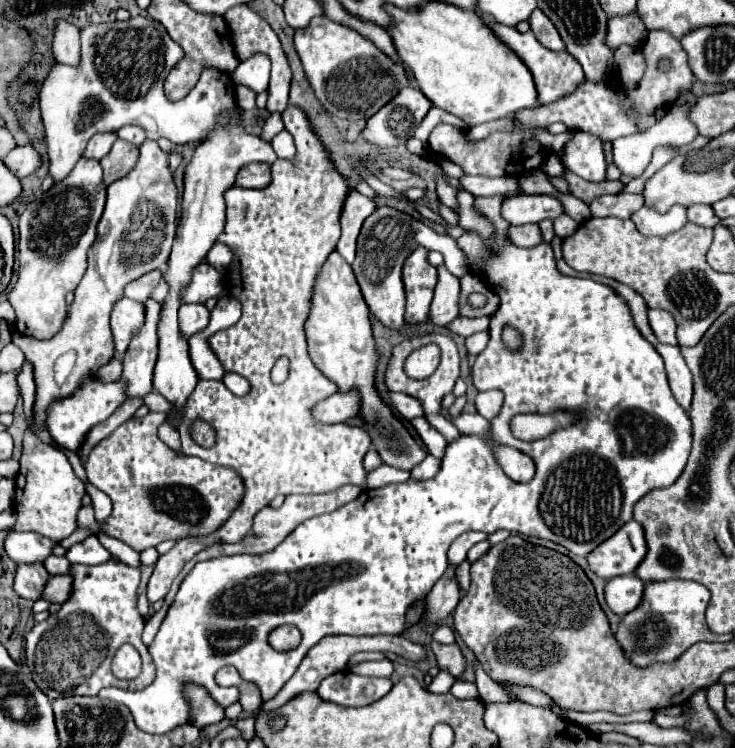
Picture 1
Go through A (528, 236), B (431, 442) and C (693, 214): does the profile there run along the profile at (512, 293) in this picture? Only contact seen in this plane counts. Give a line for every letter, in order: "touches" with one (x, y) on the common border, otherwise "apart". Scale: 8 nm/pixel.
A: touches (516, 244)
B: touches (444, 452)
C: apart

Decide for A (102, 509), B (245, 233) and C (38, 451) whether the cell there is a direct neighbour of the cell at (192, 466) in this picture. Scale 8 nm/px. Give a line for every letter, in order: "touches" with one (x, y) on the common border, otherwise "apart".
A: touches (110, 502)
B: touches (233, 510)
C: touches (76, 517)

